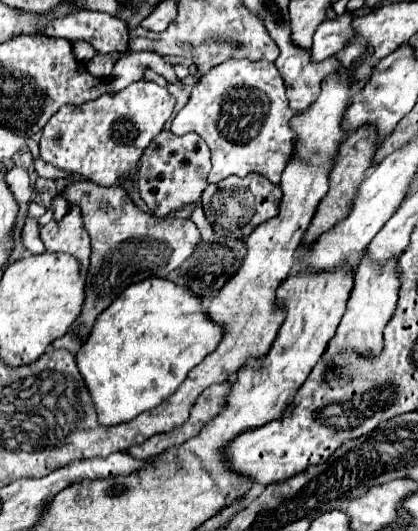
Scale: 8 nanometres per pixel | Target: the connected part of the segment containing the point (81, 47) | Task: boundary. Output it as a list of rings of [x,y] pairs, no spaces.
[[[72,42],[74,56],[78,62],[86,63],[95,55],[95,49],[87,42]]]

